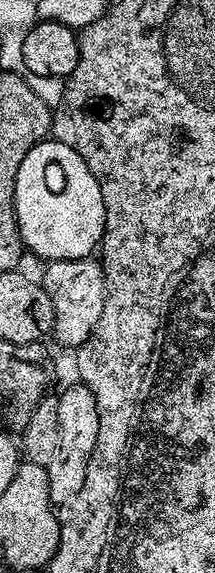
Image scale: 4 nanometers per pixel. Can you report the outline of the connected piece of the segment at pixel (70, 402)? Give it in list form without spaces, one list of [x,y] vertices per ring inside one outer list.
[[[84,385],[69,387],[57,395],[57,412],[59,413],[59,453],[47,468],[49,472],[49,502],[54,505],[72,504],[83,489],[89,459],[99,437],[99,413],[97,402],[91,389]]]

